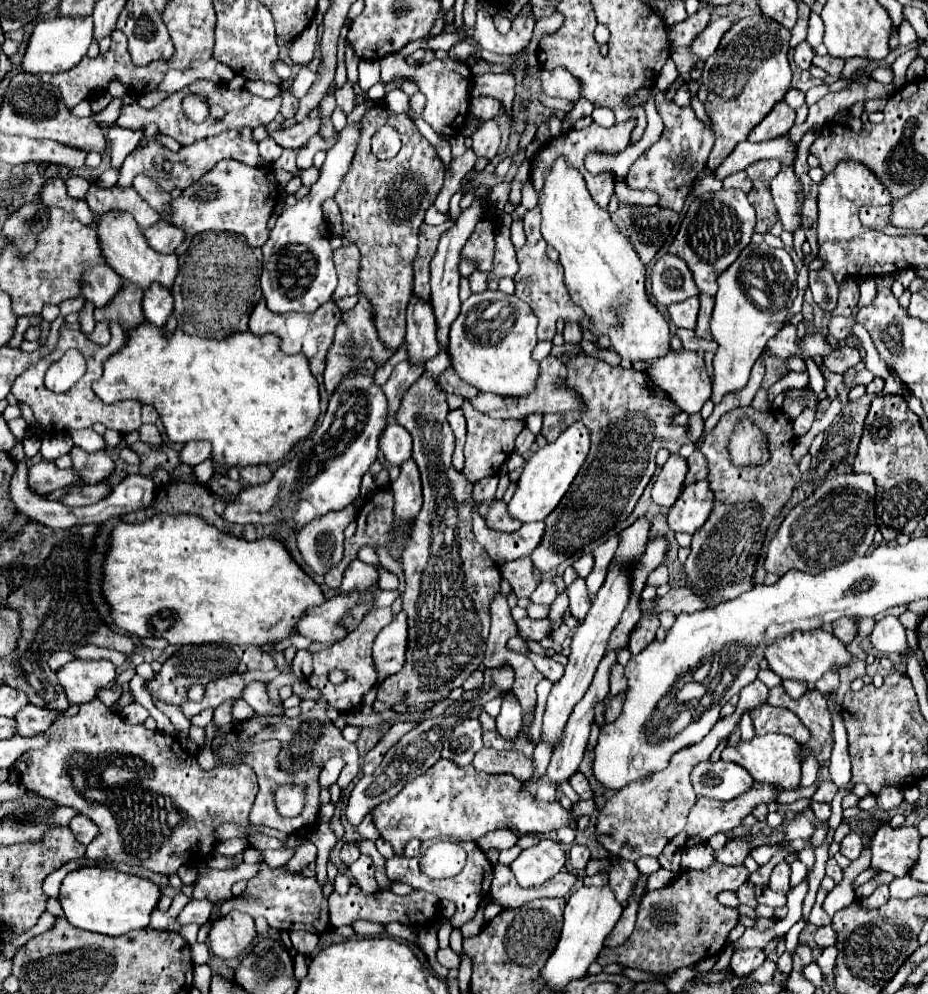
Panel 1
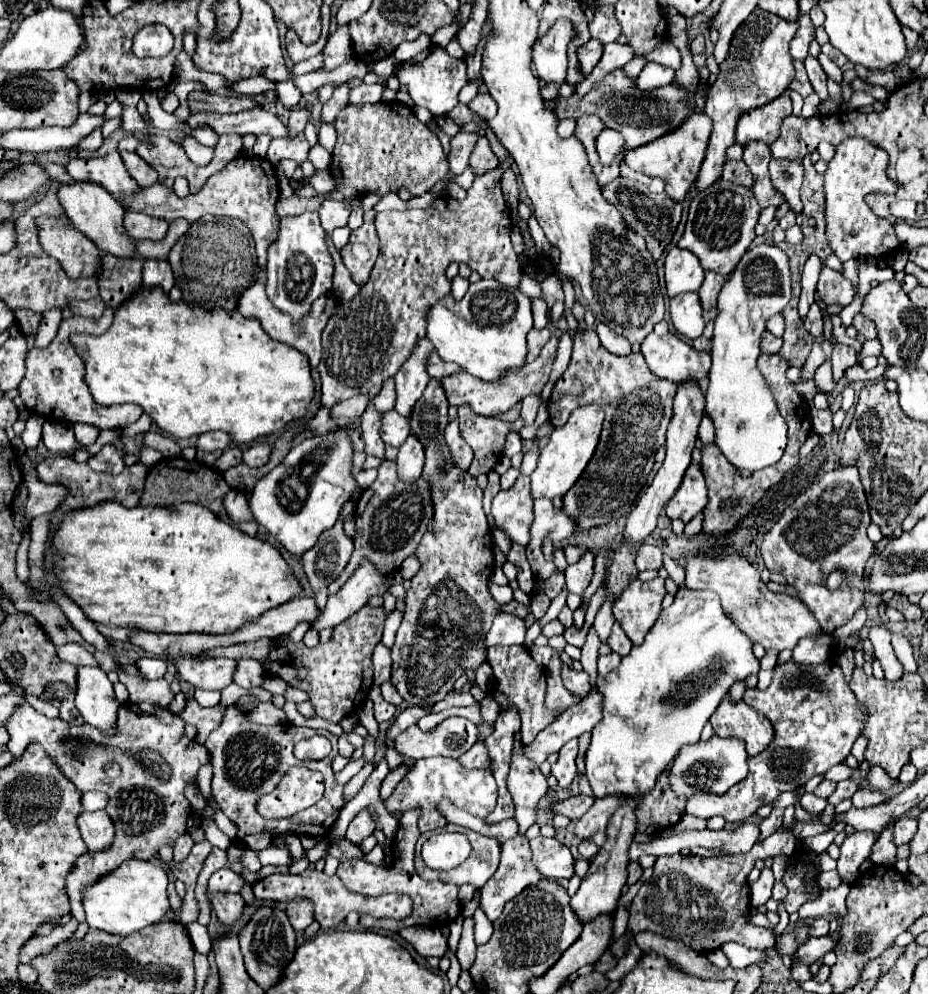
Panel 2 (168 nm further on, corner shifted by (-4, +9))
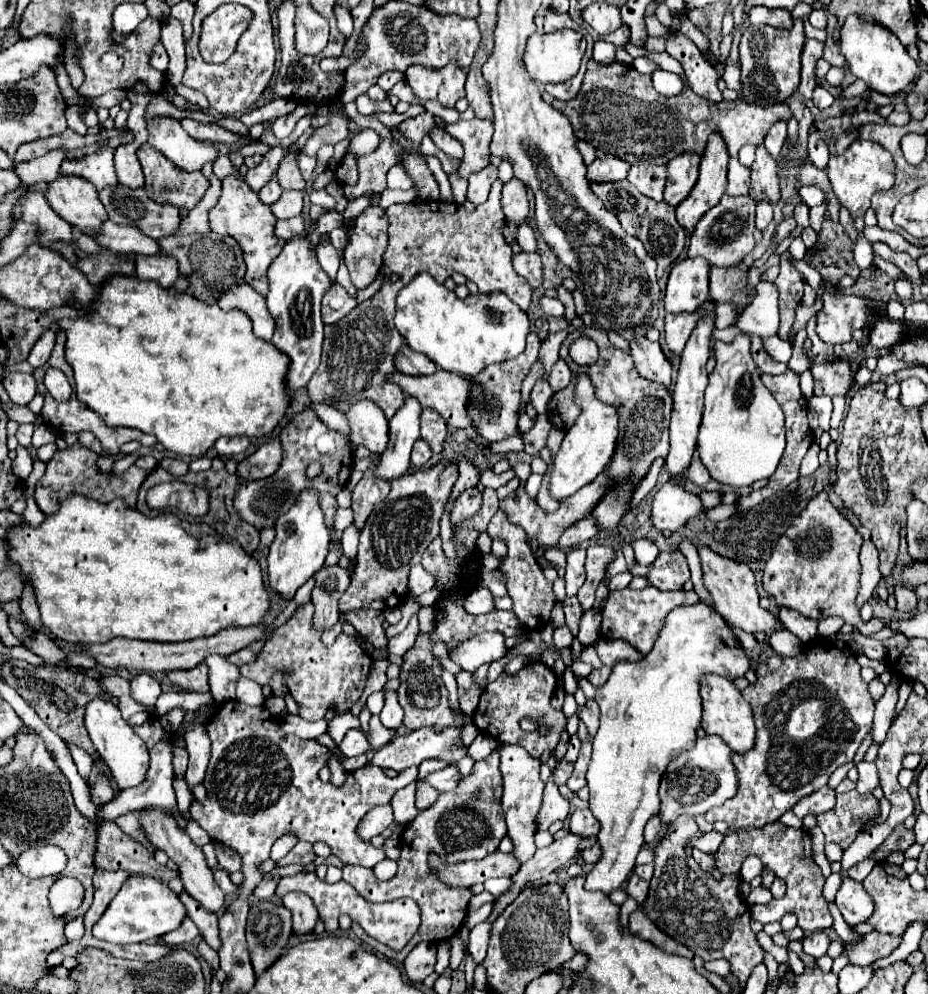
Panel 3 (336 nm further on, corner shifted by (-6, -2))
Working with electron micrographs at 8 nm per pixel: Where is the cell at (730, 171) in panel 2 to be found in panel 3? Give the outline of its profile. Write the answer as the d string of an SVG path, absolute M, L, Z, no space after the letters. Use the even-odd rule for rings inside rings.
M739 159L729 161L729 185L727 195L749 195L749 169L739 163Z

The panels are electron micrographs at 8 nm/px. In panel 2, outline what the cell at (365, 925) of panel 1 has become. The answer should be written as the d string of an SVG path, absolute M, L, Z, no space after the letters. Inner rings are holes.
M413 926L405 928L401 932L403 940L409 942L423 958L429 956L443 956L447 950L447 940L441 936L437 928L427 928L427 926Z

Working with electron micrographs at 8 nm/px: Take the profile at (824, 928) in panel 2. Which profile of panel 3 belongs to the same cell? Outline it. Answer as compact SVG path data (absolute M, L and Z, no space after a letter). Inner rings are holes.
M817 931L817 933L807 933L803 937L803 951L815 959L819 959L821 955L827 953L827 947L829 947L829 937L827 933L823 931Z

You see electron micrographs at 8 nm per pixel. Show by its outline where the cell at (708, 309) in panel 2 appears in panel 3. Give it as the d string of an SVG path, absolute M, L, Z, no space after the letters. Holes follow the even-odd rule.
M741 263L731 269L719 269L711 267L709 275L709 299L713 299L715 305L719 303L733 303L733 305L745 305L747 301L747 267Z

